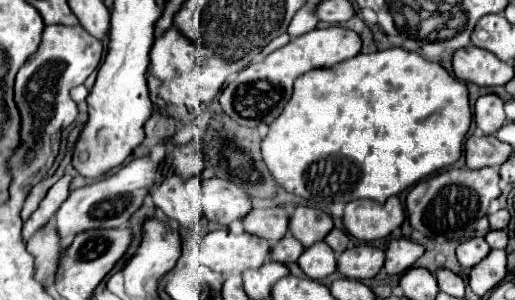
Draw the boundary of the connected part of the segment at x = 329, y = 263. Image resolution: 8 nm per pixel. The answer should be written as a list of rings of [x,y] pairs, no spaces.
[[[320,241],[300,255],[298,265],[310,279],[322,279],[336,271],[336,255],[324,241]]]

